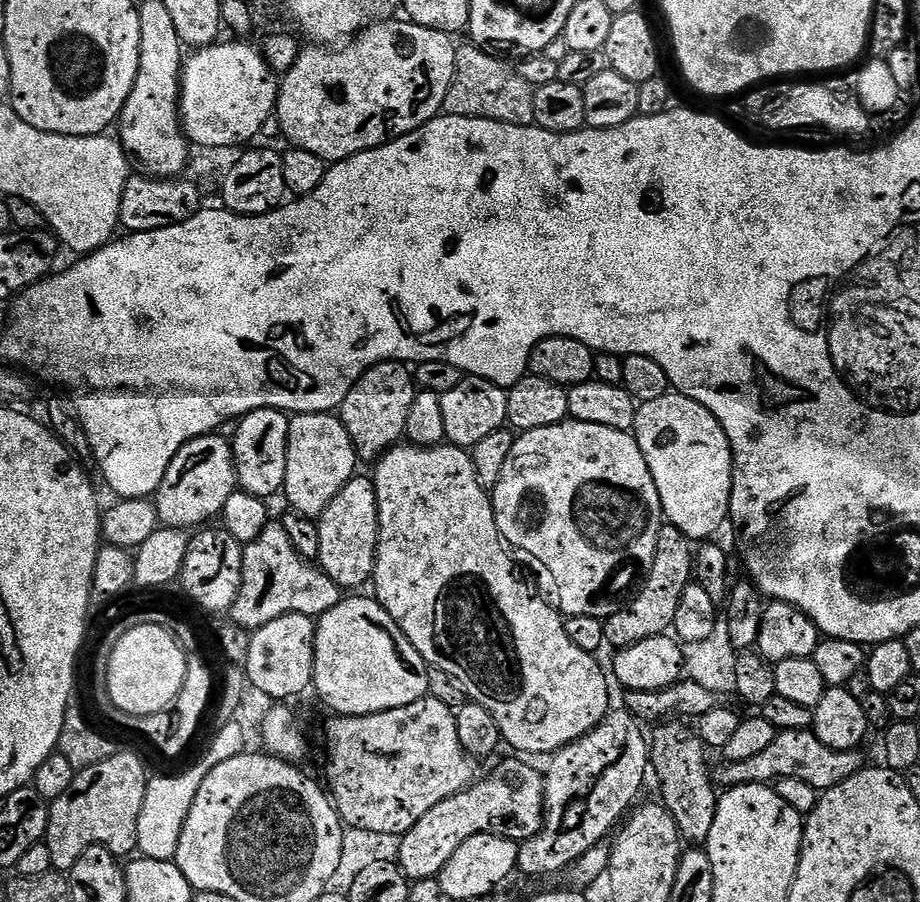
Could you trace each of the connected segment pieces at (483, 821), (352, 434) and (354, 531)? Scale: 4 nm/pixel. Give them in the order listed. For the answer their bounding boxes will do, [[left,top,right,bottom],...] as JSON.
[[396,764,544,881],[338,362,418,457],[316,475,372,590]]

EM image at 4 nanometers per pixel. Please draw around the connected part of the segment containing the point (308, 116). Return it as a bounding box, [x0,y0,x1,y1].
[274,18,458,162]

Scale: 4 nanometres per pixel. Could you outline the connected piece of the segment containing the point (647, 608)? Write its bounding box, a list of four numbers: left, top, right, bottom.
[603,537,692,644]

